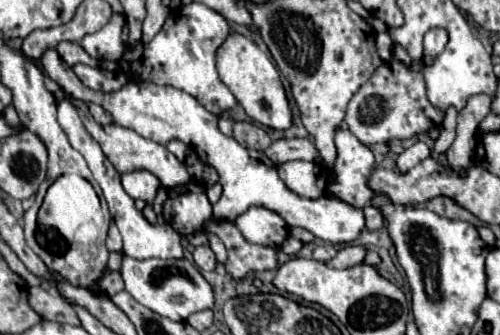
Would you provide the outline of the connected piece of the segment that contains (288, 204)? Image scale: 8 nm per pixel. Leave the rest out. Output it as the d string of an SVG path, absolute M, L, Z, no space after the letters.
M46 51L42 55L42 67L50 79L54 79L66 93L70 93L74 99L90 101L106 111L112 113L114 121L126 129L134 129L138 135L152 139L160 145L166 145L172 139L180 139L186 145L192 145L194 149L204 149L206 163L214 167L220 175L222 185L222 197L214 205L214 217L216 219L228 219L234 221L238 215L248 211L250 207L266 207L274 213L278 213L290 227L302 227L312 231L318 239L330 241L330 243L352 243L360 231L364 229L364 213L358 207L352 207L340 199L334 197L318 197L318 199L304 199L292 193L284 181L276 175L276 165L268 163L268 157L260 151L246 149L240 143L236 143L232 137L226 137L218 129L218 117L206 111L192 95L174 89L174 87L162 87L154 83L144 81L132 81L126 83L116 93L104 93L104 91L92 91L76 79L74 71L56 55L56 51Z

